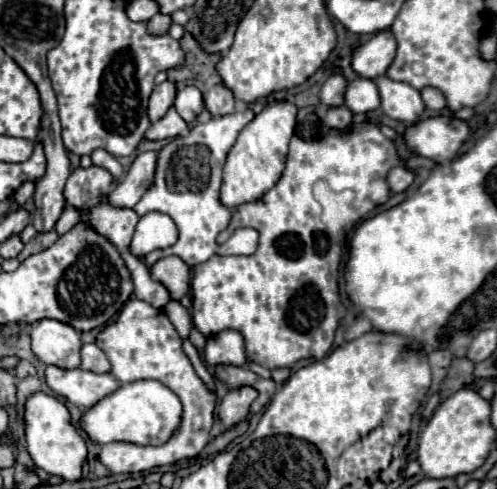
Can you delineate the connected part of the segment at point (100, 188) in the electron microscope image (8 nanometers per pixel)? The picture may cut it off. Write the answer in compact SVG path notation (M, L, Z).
M90 165L88 169L76 167L64 187L64 197L70 205L82 209L82 207L94 207L102 201L104 193L110 193L114 187L114 177L110 171Z

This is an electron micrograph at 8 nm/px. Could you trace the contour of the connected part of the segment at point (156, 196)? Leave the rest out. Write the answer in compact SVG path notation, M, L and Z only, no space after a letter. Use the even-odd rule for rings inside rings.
M250 109L236 111L230 115L222 117L212 117L208 123L198 123L192 127L186 135L180 135L166 143L158 151L158 161L156 161L156 173L154 173L154 183L152 187L142 195L142 199L134 205L134 211L138 215L144 215L148 211L160 211L172 217L172 221L178 227L178 241L172 247L166 249L156 249L148 255L144 255L144 263L152 265L154 261L168 257L168 255L178 255L184 259L186 265L198 265L208 261L216 253L216 235L224 231L232 219L232 209L220 203L220 185L222 185L222 165L226 161L226 155L230 147L236 143L238 133L242 127L252 121L254 113ZM200 147L208 147L210 151L210 177L202 181L202 155Z

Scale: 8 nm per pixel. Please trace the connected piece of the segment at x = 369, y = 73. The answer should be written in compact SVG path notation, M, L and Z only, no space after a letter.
M386 29L372 35L368 41L364 41L354 49L352 67L360 77L374 79L378 75L384 75L384 69L388 69L394 55L396 55L396 39Z

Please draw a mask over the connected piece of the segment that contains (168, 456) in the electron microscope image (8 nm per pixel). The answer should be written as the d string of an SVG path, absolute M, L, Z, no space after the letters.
M130 299L120 309L118 319L106 325L98 337L96 345L106 353L108 361L112 363L112 375L120 383L140 381L140 379L156 379L170 387L182 401L182 419L172 433L172 437L158 447L152 445L136 445L136 443L106 443L100 449L100 461L112 473L140 473L154 469L158 465L172 465L180 459L198 457L198 453L210 441L210 429L214 423L214 407L216 407L216 393L206 387L206 383L196 375L190 359L182 351L182 339L176 333L174 325L168 321L162 309L156 309L140 299Z

